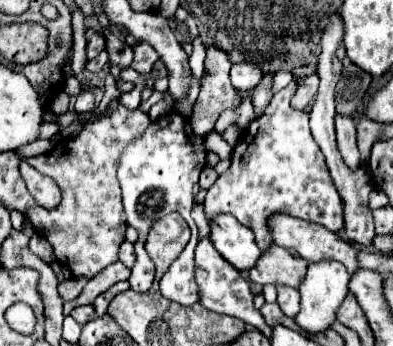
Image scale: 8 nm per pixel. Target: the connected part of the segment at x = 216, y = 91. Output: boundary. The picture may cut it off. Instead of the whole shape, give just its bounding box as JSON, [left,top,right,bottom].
[190,44,240,136]

